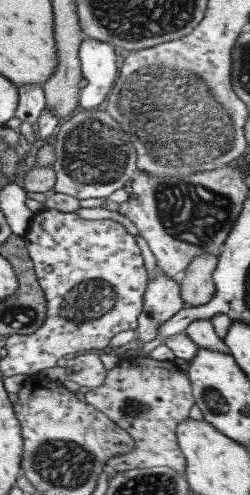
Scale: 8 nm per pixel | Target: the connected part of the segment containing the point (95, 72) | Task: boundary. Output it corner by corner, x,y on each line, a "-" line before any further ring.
91,37
83,41
79,55
83,77
87,80
87,85
81,90
79,108
99,109
119,78
120,56
114,52
114,45

